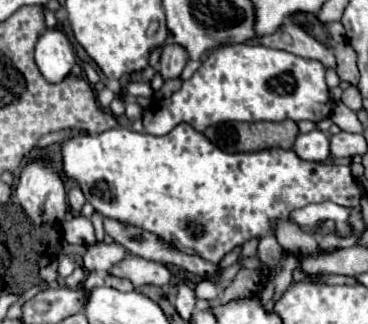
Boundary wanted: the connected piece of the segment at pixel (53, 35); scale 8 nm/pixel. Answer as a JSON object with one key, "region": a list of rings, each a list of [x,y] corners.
{"region":[[[45,29],[35,45],[35,63],[49,83],[63,81],[75,65],[75,53],[67,35],[59,29]]]}

